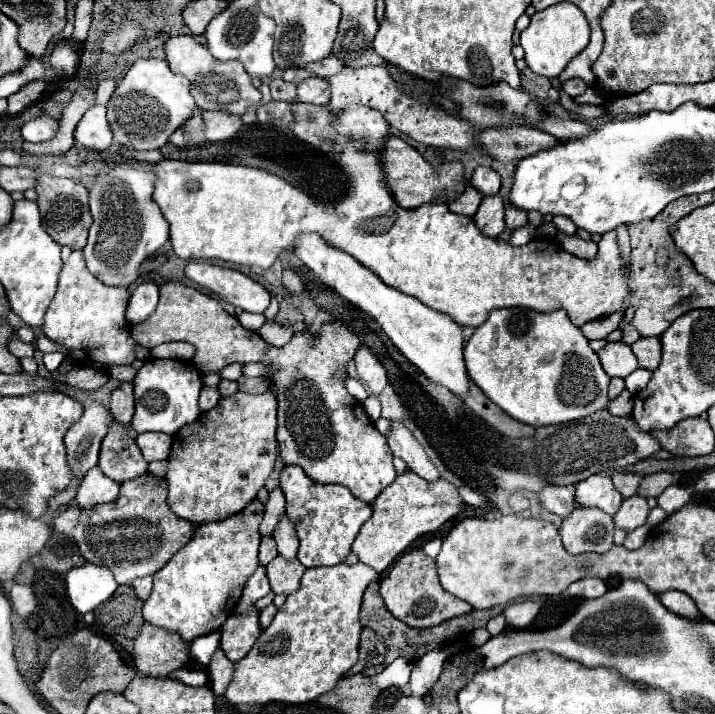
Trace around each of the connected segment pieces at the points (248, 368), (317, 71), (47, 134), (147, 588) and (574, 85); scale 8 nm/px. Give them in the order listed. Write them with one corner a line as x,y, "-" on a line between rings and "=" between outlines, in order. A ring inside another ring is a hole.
249,363
243,367
243,375
246,377
260,377
271,370
271,367
262,363
=
329,55
329,57
325,57
325,59
317,61
317,63
305,65
305,69
311,71
313,75
317,75
317,77
331,77
331,75
339,73
343,67
345,67
345,65
343,65
337,57
333,57
333,55
=
43,115
43,117
37,117
29,123
23,125
21,133
23,133
23,139
25,141
31,141
31,143
39,143
39,141
49,141
57,131
57,121
=
139,577
139,579
133,581
133,589
135,589
135,593
137,593
139,599
143,599
143,601
149,599
149,595
151,595
151,583
153,583
151,577
=
569,79
569,81
563,83
563,91
565,91
567,95
571,95
571,97
583,95
585,89
587,89
587,83
585,83
583,79

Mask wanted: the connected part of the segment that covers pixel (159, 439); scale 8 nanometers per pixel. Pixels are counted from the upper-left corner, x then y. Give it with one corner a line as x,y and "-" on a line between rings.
139,433
137,435
137,445
145,457
145,461
159,461
167,459
171,453
171,435
165,433

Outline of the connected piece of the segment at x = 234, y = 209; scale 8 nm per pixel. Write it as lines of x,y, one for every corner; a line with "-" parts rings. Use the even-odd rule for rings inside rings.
353,105
353,107
347,107
343,111
339,111
333,119
333,129
339,133
339,135
349,135
351,141
347,145
335,145
331,141
325,141
325,145
335,153
337,157
337,163
343,167
343,171
347,173
349,177
349,189
347,189
347,195
333,201
333,203
327,203
323,199
317,199
317,197
311,197
307,195
305,191
301,189
295,189
289,181
273,175
273,173
267,173
265,169
255,169
255,167
245,167
245,165
231,165
231,163
187,163
187,161
173,161
173,159
163,159
161,163
157,165
151,165
151,171
157,173
157,183
155,183
155,193
153,193
153,201
159,205
163,217
167,219
169,227
171,227
171,245
175,249
175,253
181,257
181,259
221,259
221,261
231,261
231,263
237,263
237,265
249,265
249,267
261,267
261,269
269,269
275,259
283,253
283,251
293,251
295,249
295,241
299,235
303,233
317,233
325,239
325,243
337,247
339,251
345,251
349,253
351,257
355,257
363,267
371,269
373,273
377,273
377,277
387,283
389,287
405,293
405,295
411,295
415,299
419,299
421,303
425,303
427,307
439,311
439,313
445,313
449,315
457,325
461,327
479,327
485,319
487,319
487,313
491,309
501,309
501,307
531,307
535,311
555,311
555,309
565,309
571,323
581,327
585,325
587,321
593,321
593,319
601,319
601,317
607,317
615,311
619,311
623,307
623,299
627,295
627,283
625,283
625,277
623,277
623,267
621,267
621,255
619,255
619,247
617,247
617,239
615,239
615,231
609,231
601,237
599,241
599,253
595,259
591,261
585,261
585,259
579,259
567,251
563,251
557,243
553,241
547,241
547,239
533,239
529,241
527,245
523,247
513,247
509,243
503,243
503,241
497,241
497,239
489,239
485,237
473,223
471,217
465,217
465,215
457,215
457,213
451,213
447,209
445,203
429,203
429,205
423,205
419,209
403,209
395,203
393,199
393,193
387,189
387,183
385,183
385,173
383,173
383,163
381,163
381,149
385,145
385,139
391,135
391,127
389,123
385,121
385,117
379,113
379,111
373,111
371,107
361,107
361,105

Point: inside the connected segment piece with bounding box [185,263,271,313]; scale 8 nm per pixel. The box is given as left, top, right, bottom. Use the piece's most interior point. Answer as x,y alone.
234,287

